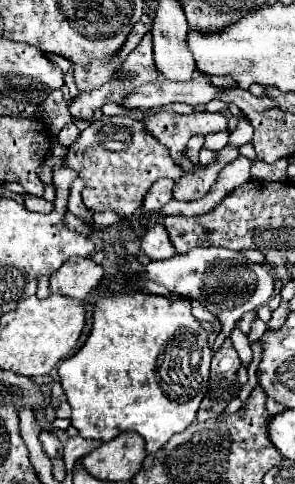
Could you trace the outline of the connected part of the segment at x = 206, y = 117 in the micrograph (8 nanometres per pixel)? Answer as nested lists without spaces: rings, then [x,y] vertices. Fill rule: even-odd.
[[[123,107],[127,115],[133,111],[141,111],[145,117],[141,119],[143,125],[149,129],[155,139],[159,139],[167,149],[173,161],[187,173],[195,171],[199,165],[191,165],[189,159],[183,157],[183,149],[191,135],[205,135],[211,131],[223,131],[227,129],[227,117],[223,113],[191,113],[191,115],[179,115],[171,109],[159,109],[157,113],[153,111],[143,111],[143,109],[131,109]]]

